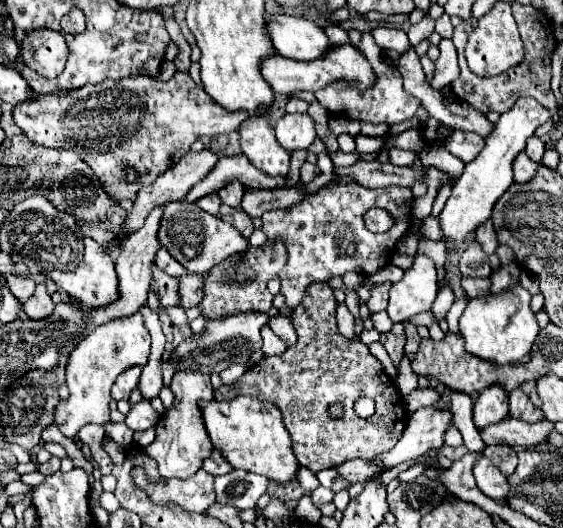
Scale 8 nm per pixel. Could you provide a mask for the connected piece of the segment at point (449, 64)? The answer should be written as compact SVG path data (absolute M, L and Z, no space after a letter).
M440 40L438 48L440 48L440 58L436 62L434 80L430 82L434 88L448 86L450 80L458 76L458 58L456 58L456 48L452 40Z

